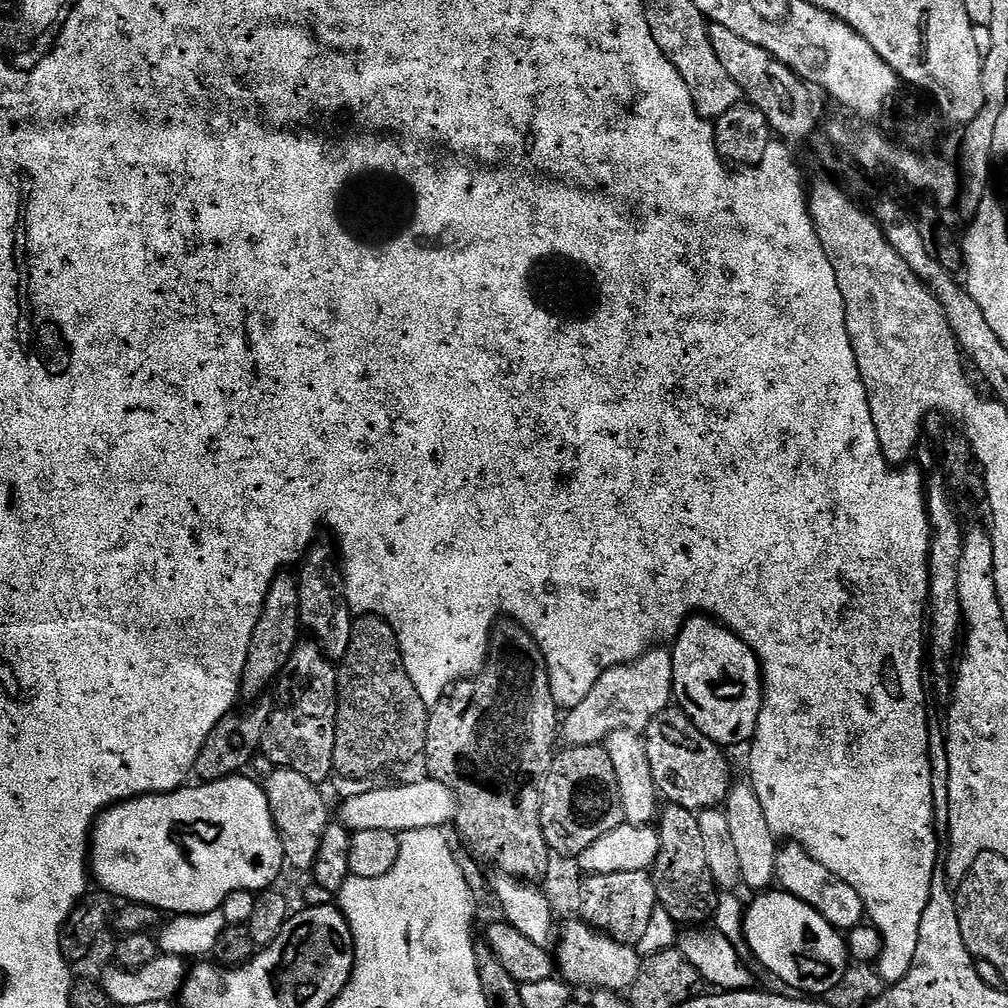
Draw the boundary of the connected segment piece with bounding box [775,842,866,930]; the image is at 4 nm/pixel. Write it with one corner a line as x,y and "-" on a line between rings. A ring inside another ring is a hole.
788,842
777,851
775,883
783,891
806,902
806,906
822,914
822,918
826,918
833,929
851,930
865,923
864,903
862,898
858,898
858,890
854,890
850,882
842,882
838,874
830,874
830,870
826,870
826,866
814,859
801,844

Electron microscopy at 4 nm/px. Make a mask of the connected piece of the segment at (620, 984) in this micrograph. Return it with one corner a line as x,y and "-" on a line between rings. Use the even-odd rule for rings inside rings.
583,919
568,920
564,929
559,929
558,943
554,948
554,960
558,972
569,985
581,984
587,990
603,990
606,992
623,993
631,989
638,978
642,957
631,944
620,944
611,940
603,932
596,931
584,923
-
560,940
560,945
559,944
-
561,972
561,973
560,973

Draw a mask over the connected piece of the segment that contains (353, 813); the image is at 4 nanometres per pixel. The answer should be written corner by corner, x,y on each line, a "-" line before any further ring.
431,778
416,780
413,784
392,784
389,788
374,786
366,794
345,796
339,801
339,823
349,832
362,830
386,830
401,833
423,828
443,829
444,824
451,825
456,818
456,799
454,794
442,782

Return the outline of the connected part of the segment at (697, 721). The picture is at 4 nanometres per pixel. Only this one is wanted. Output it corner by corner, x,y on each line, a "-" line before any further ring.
697,614
685,620
670,651
674,662
672,694
680,711
715,744
747,745
756,733
758,714
766,703
766,684
754,650
720,621

